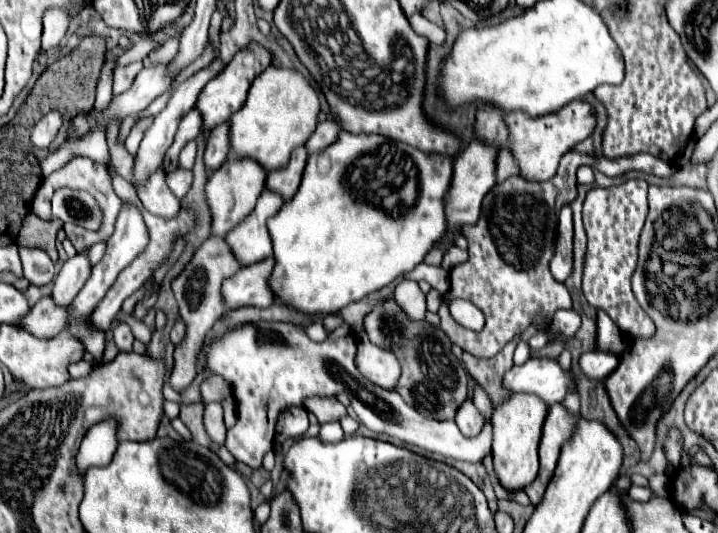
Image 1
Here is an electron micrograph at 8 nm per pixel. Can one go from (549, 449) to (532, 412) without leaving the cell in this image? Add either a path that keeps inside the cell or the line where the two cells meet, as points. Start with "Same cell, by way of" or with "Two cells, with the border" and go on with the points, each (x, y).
Two cells, with the border (523, 490), (526, 484), (532, 483), (537, 478), (539, 472), (538, 450), (543, 425), (550, 406)

